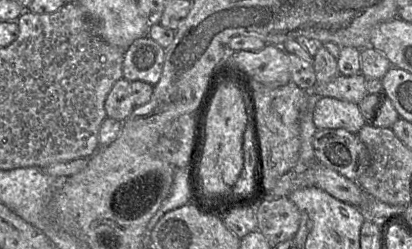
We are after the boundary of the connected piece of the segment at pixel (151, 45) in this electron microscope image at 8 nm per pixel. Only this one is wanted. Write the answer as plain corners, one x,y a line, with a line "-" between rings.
148,35
136,39
125,51
122,72
123,78
129,82
144,81
151,85
155,85
162,74
163,63
165,59
165,49

